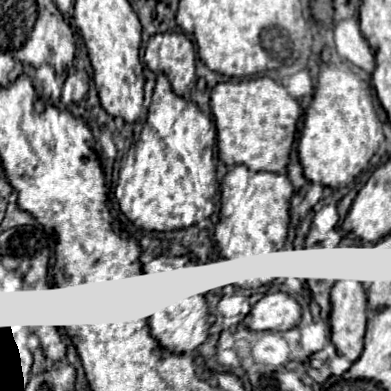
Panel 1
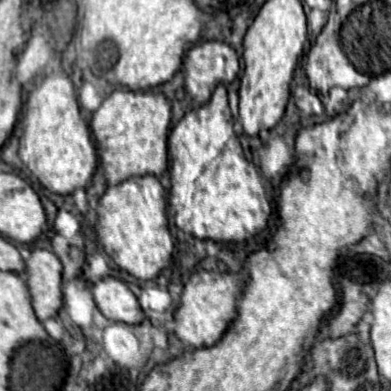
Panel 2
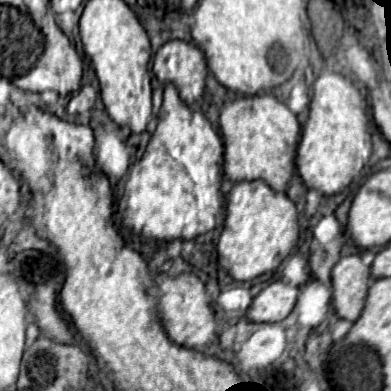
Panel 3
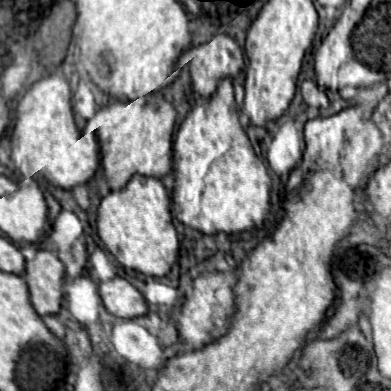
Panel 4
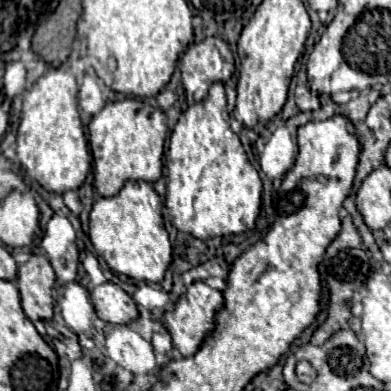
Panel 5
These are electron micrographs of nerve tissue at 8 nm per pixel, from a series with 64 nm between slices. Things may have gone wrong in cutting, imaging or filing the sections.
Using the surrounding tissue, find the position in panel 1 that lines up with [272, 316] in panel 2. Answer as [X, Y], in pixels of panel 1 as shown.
[119, 336]

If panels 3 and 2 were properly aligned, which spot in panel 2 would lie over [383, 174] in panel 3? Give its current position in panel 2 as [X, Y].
[7, 176]

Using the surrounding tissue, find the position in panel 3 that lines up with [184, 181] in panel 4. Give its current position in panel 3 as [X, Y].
[213, 186]

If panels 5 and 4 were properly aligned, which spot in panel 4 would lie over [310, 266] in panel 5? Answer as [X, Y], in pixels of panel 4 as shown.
[317, 261]

